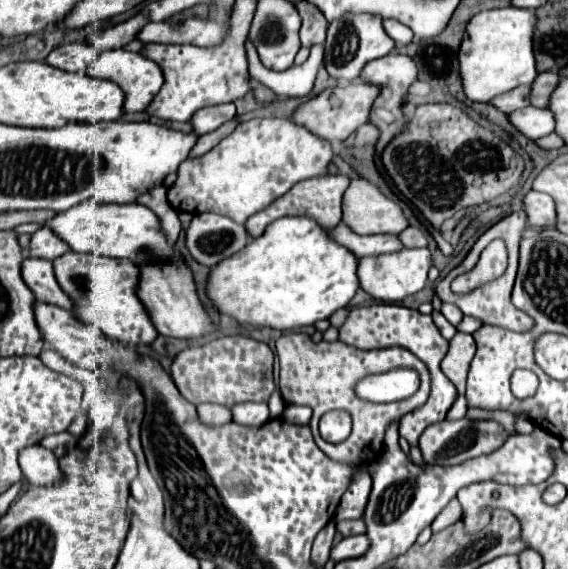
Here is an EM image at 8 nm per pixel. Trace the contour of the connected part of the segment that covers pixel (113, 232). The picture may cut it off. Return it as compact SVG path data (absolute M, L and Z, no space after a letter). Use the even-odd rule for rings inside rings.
M88 198L88 202L80 202L68 208L66 212L58 212L42 226L52 228L52 232L60 236L74 252L92 252L110 258L128 258L134 264L152 262L152 260L158 262L170 258L174 252L174 248L166 242L166 236L160 230L156 214L150 208L140 206L136 202L98 204L94 198Z

